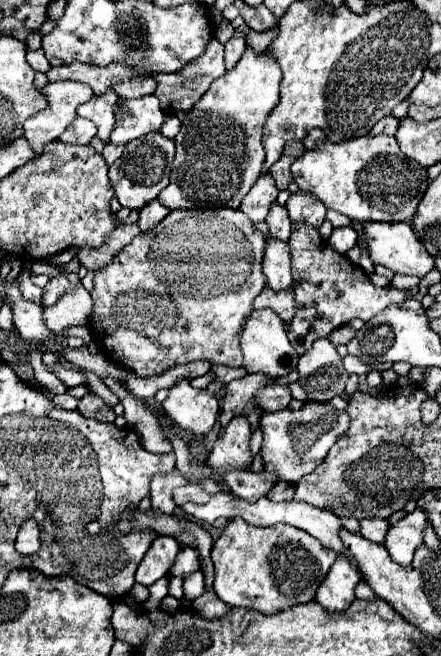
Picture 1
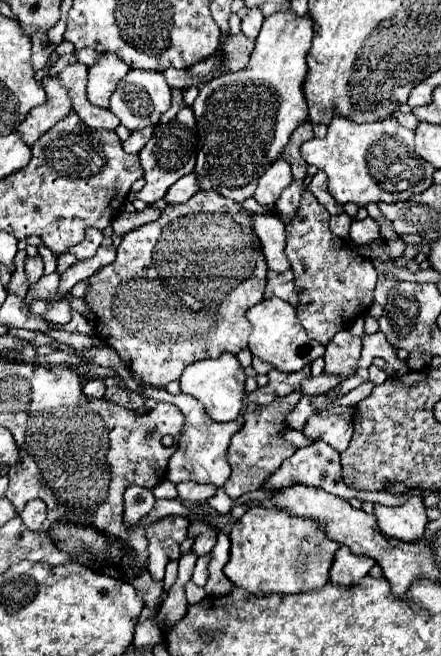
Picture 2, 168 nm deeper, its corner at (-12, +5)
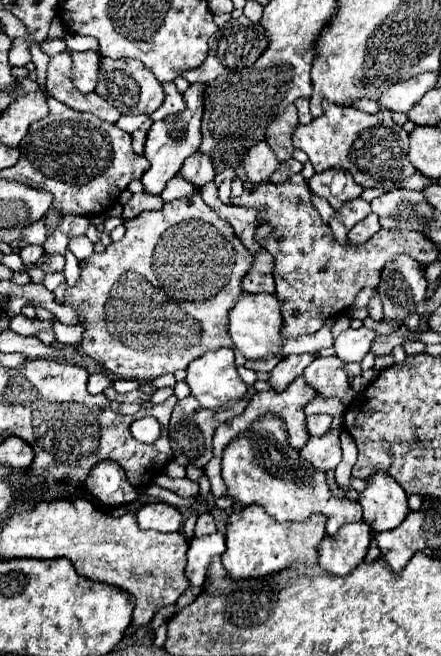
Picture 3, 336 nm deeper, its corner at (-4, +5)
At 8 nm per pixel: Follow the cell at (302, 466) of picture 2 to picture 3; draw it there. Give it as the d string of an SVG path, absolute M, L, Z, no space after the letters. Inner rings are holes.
M334 418L328 434L320 438L310 438L306 446L300 450L300 458L312 464L316 472L336 470L340 462L340 440L338 440L340 432L342 432L342 418Z

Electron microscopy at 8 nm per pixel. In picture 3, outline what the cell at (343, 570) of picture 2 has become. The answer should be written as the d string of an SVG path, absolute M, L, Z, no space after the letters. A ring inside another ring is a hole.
M366 522L344 524L336 538L324 538L320 542L318 564L334 576L346 576L364 562L370 546L370 526Z

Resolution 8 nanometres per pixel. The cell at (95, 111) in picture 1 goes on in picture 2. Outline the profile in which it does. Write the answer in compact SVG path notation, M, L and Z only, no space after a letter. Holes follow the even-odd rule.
M100 54L98 60L88 68L88 100L94 106L108 108L108 98L128 70L128 64L124 64L120 56Z

